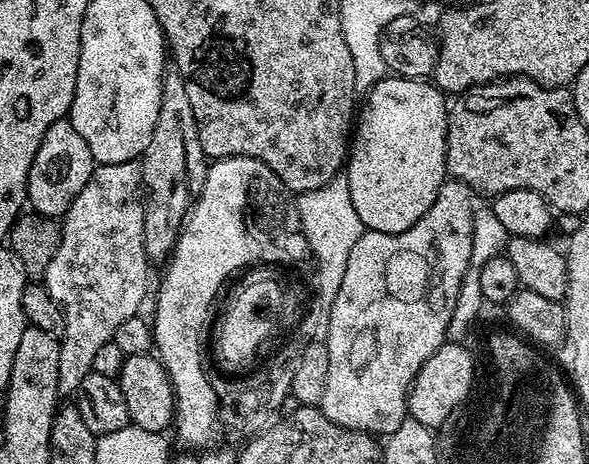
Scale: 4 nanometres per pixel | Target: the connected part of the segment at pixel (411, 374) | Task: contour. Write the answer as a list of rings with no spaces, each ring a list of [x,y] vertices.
[[[448,179],[439,188],[439,197],[433,207],[429,207],[413,227],[379,237],[379,241],[387,241],[387,329],[375,329],[375,337],[379,337],[379,377],[375,377],[375,393],[324,393],[321,408],[333,423],[362,433],[390,435],[408,420],[407,395],[411,385],[429,355],[436,353],[447,341],[449,319],[468,276],[467,269],[472,268],[473,219],[477,205],[471,200],[473,194],[468,185]]]

